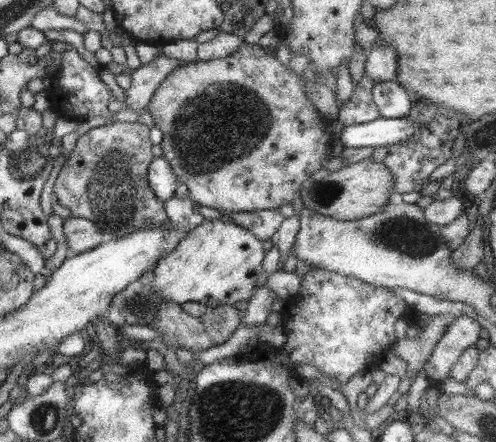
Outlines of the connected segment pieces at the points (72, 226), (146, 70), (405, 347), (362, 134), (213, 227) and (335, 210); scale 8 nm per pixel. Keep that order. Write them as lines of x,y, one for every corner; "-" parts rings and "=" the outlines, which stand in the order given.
70,215
62,221
62,231
65,242
67,242
69,255
85,252
103,242
99,228
90,220
=
161,52
151,62
133,70
130,75
130,86
125,90
125,103
121,105
122,110
129,108
133,112
141,112
147,108
158,84
177,67
179,60
166,57
=
443,315
428,317
427,321
419,329
419,334
413,340
406,337
397,342
397,356
406,364
406,376
411,380
424,368
430,353
434,350
437,340
445,332
449,324
449,317
=
379,117
371,122
344,126
339,138
343,147
375,149
378,146
397,144
400,140
407,140
417,127
416,122
406,117
=
204,219
193,230
186,232
182,239
165,256
156,262
151,292
153,296
165,298
173,304
200,303
206,308
231,306
245,300
248,301
255,290
255,278
262,272
261,259
263,251
262,240
259,240
249,229
241,228
235,223
219,220
=
368,157
355,164
343,165
339,170
329,171
321,180
305,179
295,197
299,197
302,208
340,221
354,221
375,214
385,203
394,199
390,192
392,175
384,164

